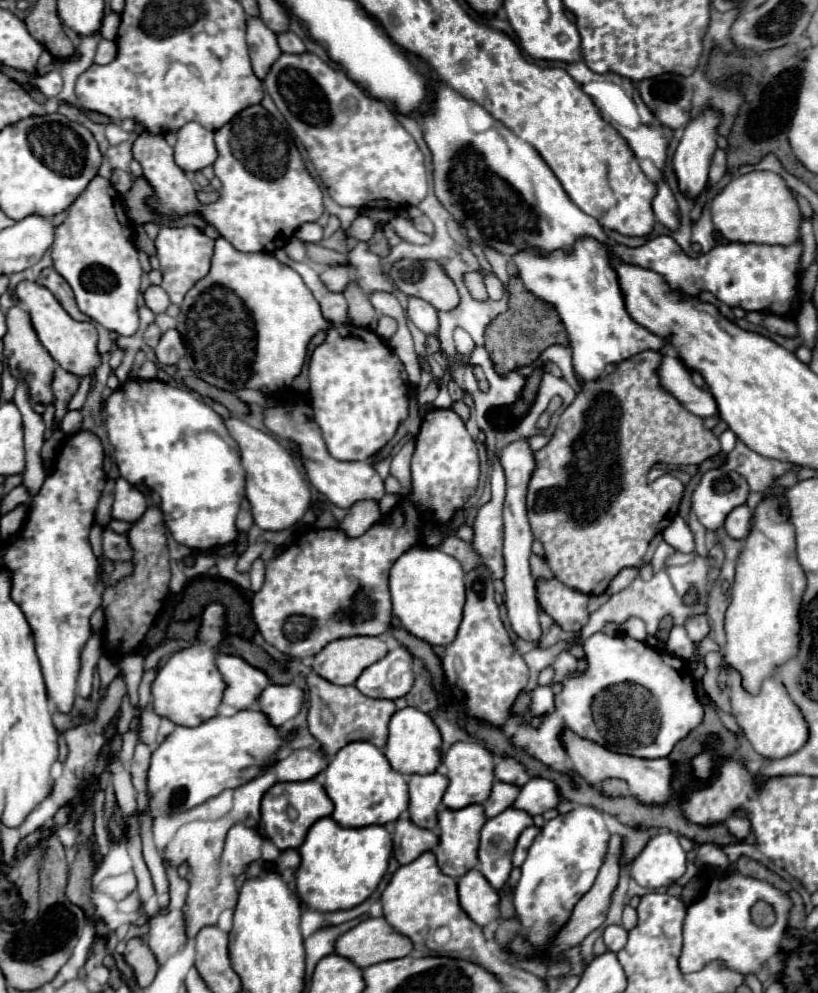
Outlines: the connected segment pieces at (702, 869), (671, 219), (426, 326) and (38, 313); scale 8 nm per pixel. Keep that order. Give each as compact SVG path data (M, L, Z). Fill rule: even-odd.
M700 843L696 847L694 863L700 875L710 877L710 883L704 897L694 901L686 909L686 919L682 927L682 953L678 957L678 969L682 973L696 973L704 969L708 963L718 961L740 975L758 973L762 965L780 949L780 937L784 935L786 917L792 907L788 893L776 889L774 885L766 881L736 873L728 861L728 855L722 851L722 845L718 843ZM714 867L718 867L724 877L714 877L714 871L712 871ZM756 901L770 903L776 913L776 921L766 929L756 927L750 919L750 907Z
M666 181L658 183L658 193L654 197L654 215L656 219L666 227L666 229L678 229L680 225L680 211L678 211L678 203L674 199L674 193L670 191L670 187L666 185Z
M408 297L406 311L408 311L408 319L422 333L426 333L426 335L436 335L438 333L438 311L430 303L426 303L418 297Z
M22 281L16 287L16 297L20 299L20 305L30 313L32 325L42 341L42 345L48 349L48 353L52 355L52 359L66 369L68 373L74 373L78 379L86 377L86 375L94 375L94 371L100 367L102 359L100 353L96 349L98 343L98 331L94 327L94 323L82 323L82 321L74 321L64 309L62 305L58 305L56 297L48 291L42 289L42 285L38 283L30 283L30 281Z

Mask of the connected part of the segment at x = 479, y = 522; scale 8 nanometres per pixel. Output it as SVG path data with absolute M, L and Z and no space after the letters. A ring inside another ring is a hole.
M492 457L492 501L486 503L474 521L474 541L472 547L480 559L492 569L496 579L504 577L504 557L502 557L502 505L504 505L504 471L500 469L498 457Z

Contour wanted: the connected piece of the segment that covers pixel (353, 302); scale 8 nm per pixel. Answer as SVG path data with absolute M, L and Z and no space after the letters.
M352 281L346 291L344 291L344 297L348 301L348 315L350 319L354 321L354 325L358 327L366 327L366 329L376 329L376 323L378 323L378 315L370 303L370 297L362 291L362 287Z

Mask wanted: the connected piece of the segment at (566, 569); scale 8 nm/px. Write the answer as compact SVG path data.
M642 351L642 353L634 355L634 357L618 363L618 367L616 367L616 371L612 375L602 377L598 381L586 383L582 387L582 391L576 395L576 399L572 401L572 405L562 413L562 417L560 417L560 421L556 425L556 431L554 431L550 443L536 453L536 471L534 471L532 479L530 479L530 485L528 485L528 519L530 519L530 527L532 527L532 533L534 533L534 539L538 539L544 545L546 561L548 561L548 565L552 565L554 577L558 577L568 587L578 589L578 591L582 591L586 595L600 595L600 593L604 593L608 589L610 581L624 567L642 567L642 577L646 581L652 579L652 575L654 575L652 565L644 563L646 549L648 549L650 541L654 539L654 535L662 533L672 523L672 519L676 517L678 505L680 505L680 499L682 499L682 491L684 491L684 485L676 477L670 477L670 475L660 477L654 483L646 485L646 475L652 469L652 465L656 465L656 463L700 465L702 461L706 461L708 457L714 457L720 451L720 441L718 441L718 437L710 429L704 427L704 419L698 417L698 415L692 415L686 409L682 409L682 405L678 405L678 401L674 397L670 397L670 393L666 393L658 385L656 369L660 365L660 359L662 359L662 355L658 351Z

